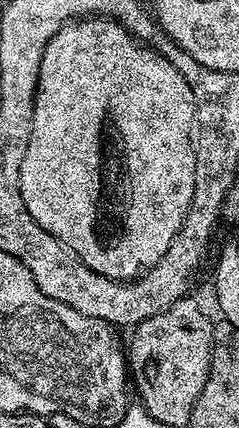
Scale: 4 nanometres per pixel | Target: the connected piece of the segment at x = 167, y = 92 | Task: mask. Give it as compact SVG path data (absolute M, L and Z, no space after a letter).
M87 16L71 20L50 39L40 62L38 93L34 96L34 117L30 123L28 146L20 162L20 194L24 198L24 206L28 214L32 214L34 221L44 230L48 230L48 234L56 237L65 248L71 248L82 259L84 266L96 270L96 274L129 282L141 276L145 269L160 262L160 258L164 258L168 246L172 246L188 214L195 186L195 132L196 113L192 86L184 82L184 74L180 74L180 70L176 70L176 66L172 66L168 58L141 44L123 24L113 18Z

